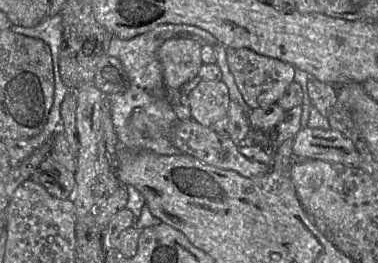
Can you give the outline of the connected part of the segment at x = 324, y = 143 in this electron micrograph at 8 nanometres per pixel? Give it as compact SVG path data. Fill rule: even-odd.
M301 128L293 138L292 154L299 160L323 160L359 167L359 154L354 144L331 128Z

